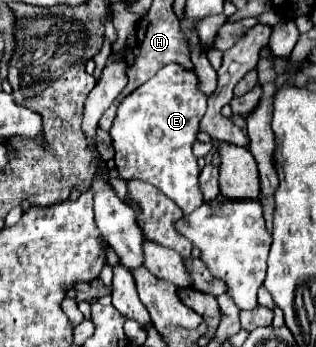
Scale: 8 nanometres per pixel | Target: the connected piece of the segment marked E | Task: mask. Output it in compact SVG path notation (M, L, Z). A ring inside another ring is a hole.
M166 64L164 68L160 68L154 78L150 78L146 84L142 84L132 94L128 94L118 106L118 114L110 128L110 136L112 136L112 146L116 150L114 162L120 172L120 178L124 180L138 178L154 184L168 198L172 198L184 214L190 214L194 208L204 204L206 200L198 190L200 170L192 154L192 144L196 142L196 134L198 134L198 122L204 112L206 112L206 94L200 90L198 74L194 70L186 70L176 64Z

